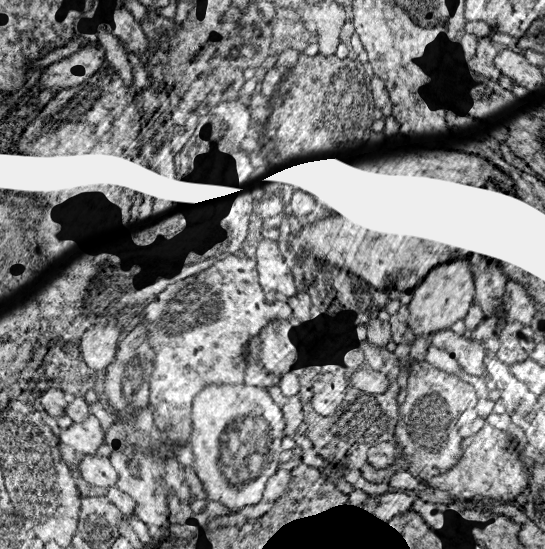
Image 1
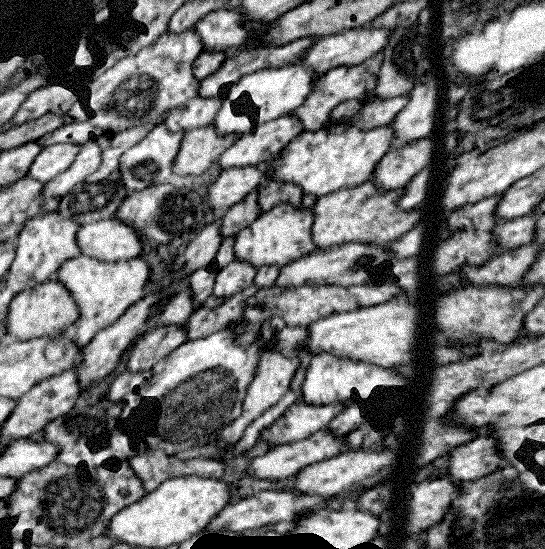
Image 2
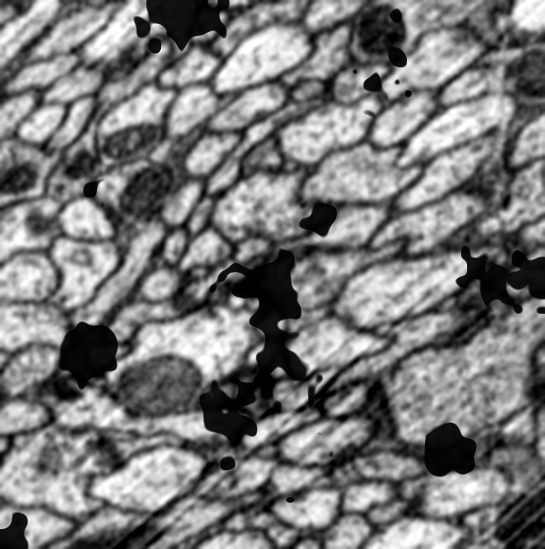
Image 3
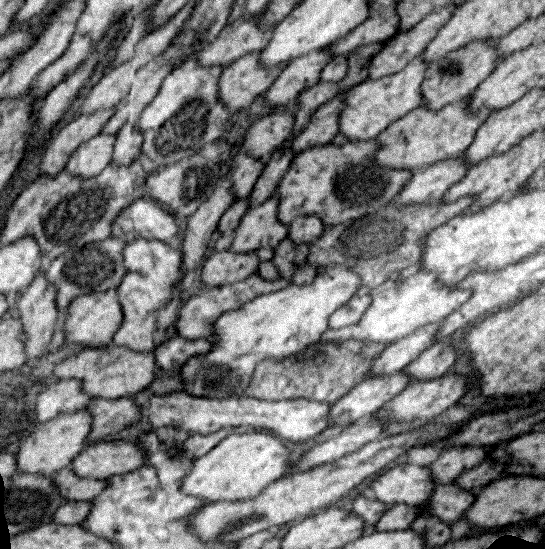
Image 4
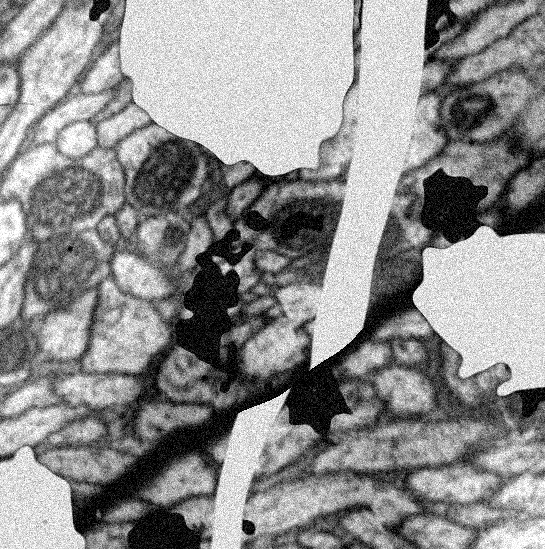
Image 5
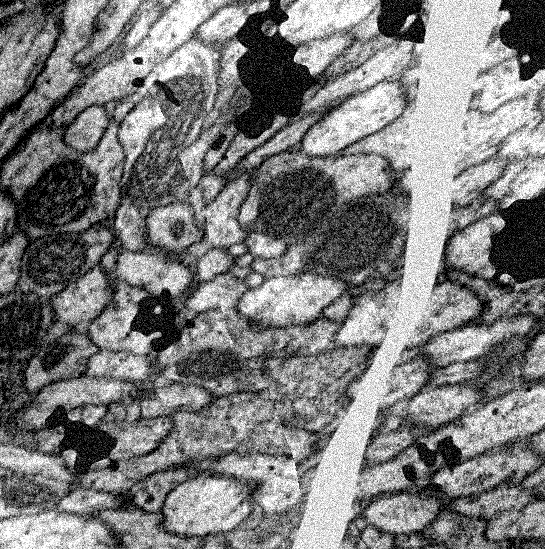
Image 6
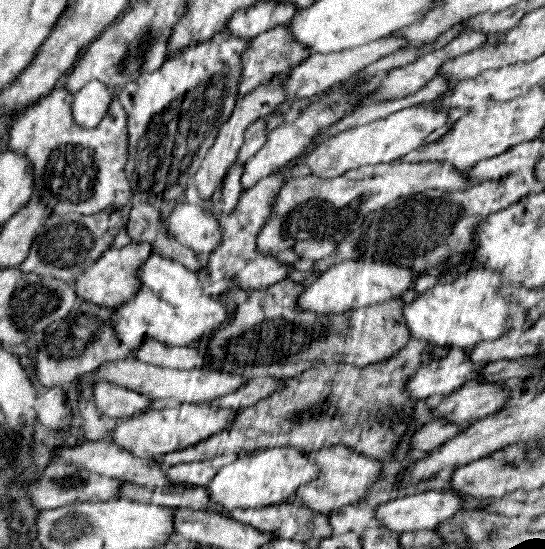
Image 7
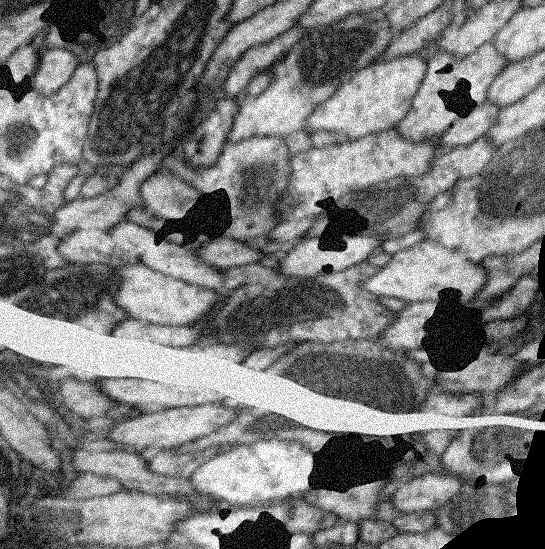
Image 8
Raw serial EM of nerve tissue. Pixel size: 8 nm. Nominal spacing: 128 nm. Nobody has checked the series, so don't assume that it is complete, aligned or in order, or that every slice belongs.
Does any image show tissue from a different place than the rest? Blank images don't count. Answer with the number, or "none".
1

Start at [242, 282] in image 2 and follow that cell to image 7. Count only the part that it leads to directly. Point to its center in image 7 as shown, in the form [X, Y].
[238, 252]

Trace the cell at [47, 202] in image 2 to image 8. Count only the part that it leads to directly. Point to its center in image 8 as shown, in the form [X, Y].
[32, 136]

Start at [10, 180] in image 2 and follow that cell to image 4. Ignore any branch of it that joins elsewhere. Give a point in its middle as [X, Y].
[83, 128]

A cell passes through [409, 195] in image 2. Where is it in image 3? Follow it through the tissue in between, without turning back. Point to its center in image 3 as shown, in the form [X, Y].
[473, 120]

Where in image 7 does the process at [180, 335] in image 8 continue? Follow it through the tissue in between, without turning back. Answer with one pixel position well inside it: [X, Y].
[177, 358]

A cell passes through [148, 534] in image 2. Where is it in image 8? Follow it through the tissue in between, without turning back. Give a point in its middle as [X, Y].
[262, 471]

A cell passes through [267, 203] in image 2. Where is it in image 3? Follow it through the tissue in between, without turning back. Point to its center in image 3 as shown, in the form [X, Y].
[264, 156]

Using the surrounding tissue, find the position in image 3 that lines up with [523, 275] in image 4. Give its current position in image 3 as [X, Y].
[470, 310]

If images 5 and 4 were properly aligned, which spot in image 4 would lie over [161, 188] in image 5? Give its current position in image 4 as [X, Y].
[191, 131]

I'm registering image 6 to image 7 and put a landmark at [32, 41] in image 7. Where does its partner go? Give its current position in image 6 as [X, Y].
[40, 59]

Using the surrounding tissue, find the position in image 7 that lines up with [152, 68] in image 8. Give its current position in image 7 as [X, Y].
[188, 106]

